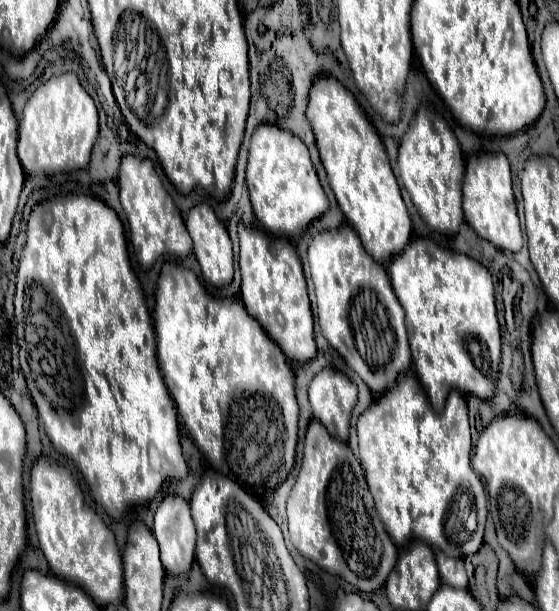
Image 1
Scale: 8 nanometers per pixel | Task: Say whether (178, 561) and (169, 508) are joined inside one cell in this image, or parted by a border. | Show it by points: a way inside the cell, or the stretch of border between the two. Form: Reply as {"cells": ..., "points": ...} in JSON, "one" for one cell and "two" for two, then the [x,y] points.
{"cells":"one","points":[[173,535]]}

